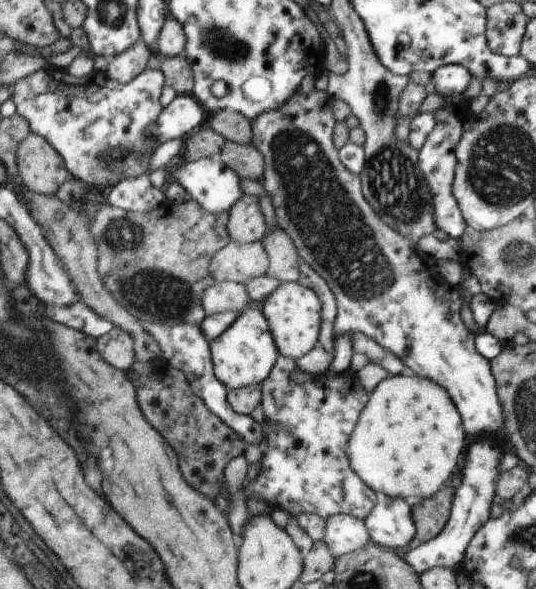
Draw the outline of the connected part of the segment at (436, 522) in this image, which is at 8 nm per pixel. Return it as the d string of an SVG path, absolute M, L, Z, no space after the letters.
M449 484L439 490L426 501L412 504L414 506L414 522L417 523L417 537L410 542L411 548L422 545L437 537L449 520L449 512L452 509L453 495L456 493Z

